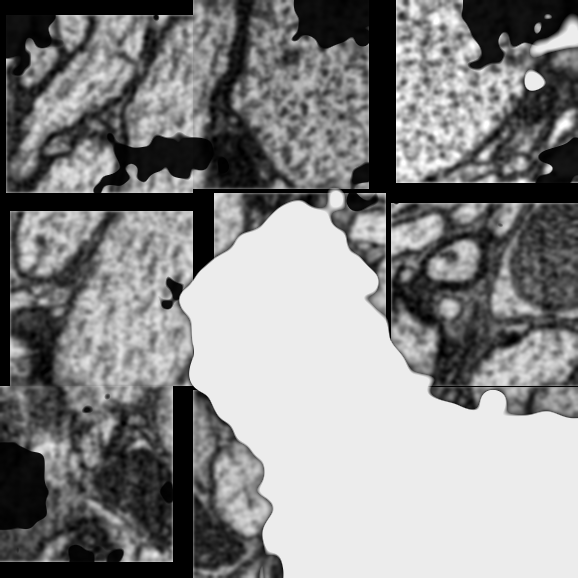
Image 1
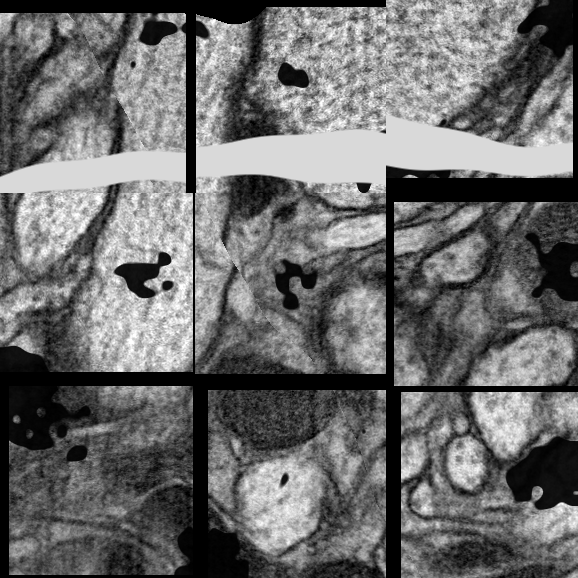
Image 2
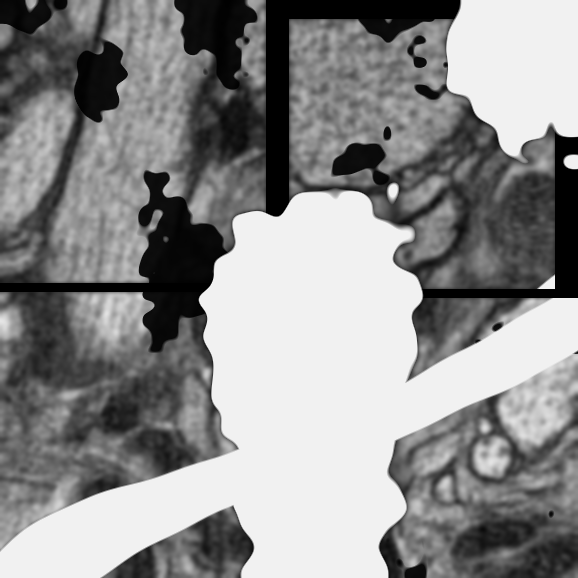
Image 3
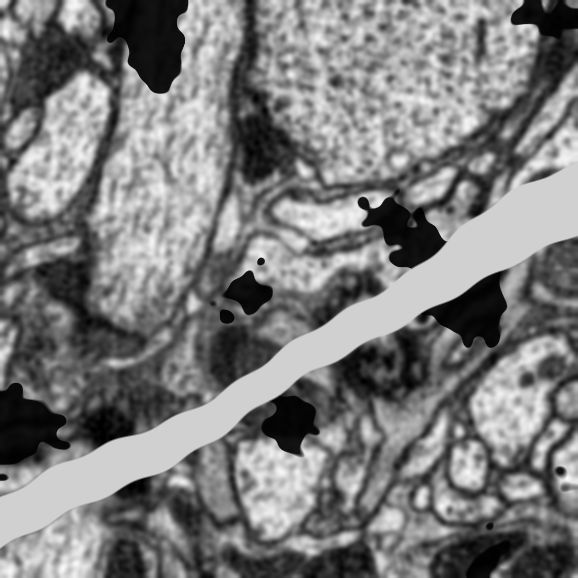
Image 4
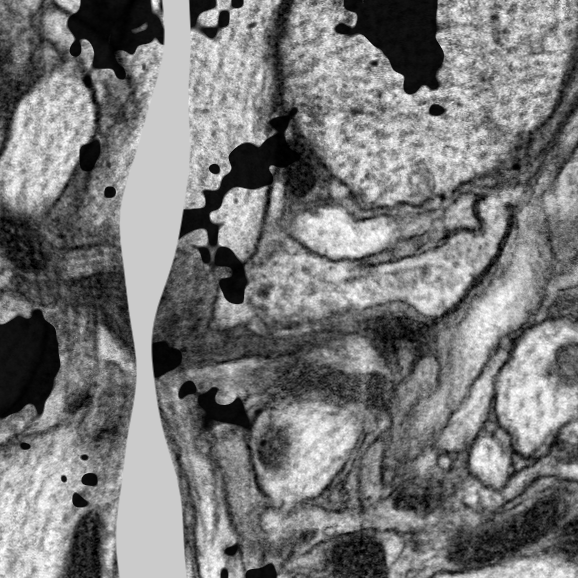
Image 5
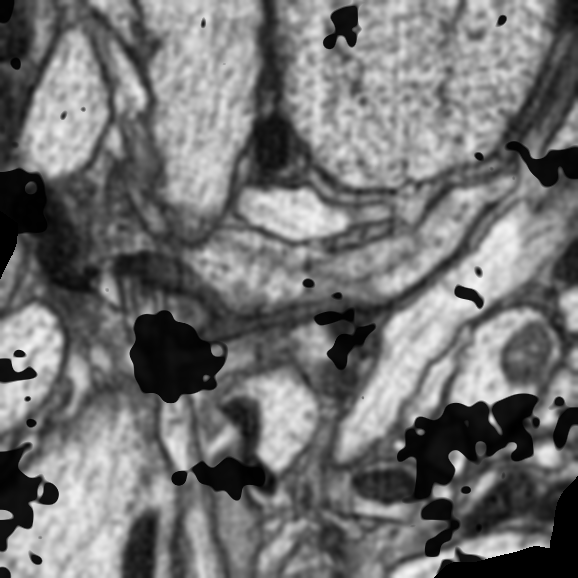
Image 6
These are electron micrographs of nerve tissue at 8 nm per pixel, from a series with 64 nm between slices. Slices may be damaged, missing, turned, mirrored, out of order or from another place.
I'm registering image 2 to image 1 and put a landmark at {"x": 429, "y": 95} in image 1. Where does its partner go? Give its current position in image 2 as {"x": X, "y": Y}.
{"x": 406, "y": 56}

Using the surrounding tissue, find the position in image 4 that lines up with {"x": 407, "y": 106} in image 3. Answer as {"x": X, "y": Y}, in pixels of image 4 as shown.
{"x": 426, "y": 104}

